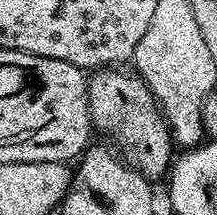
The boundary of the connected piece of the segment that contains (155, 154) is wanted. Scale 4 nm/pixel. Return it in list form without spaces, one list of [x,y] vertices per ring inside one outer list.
[[[108,66],[90,73],[87,82],[91,127],[96,133],[111,136],[114,151],[141,175],[152,182],[168,175],[173,163],[173,135],[159,103],[142,77],[134,71]]]

